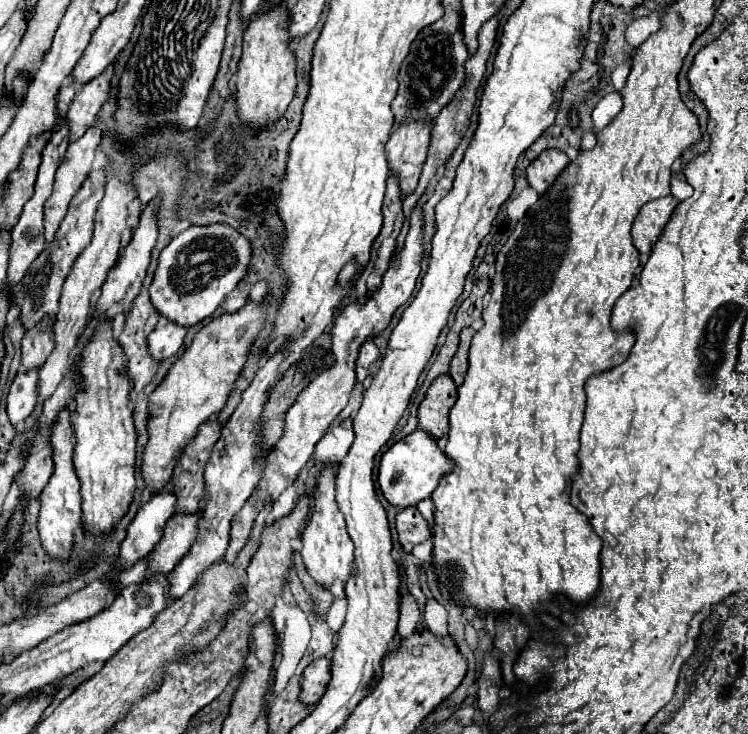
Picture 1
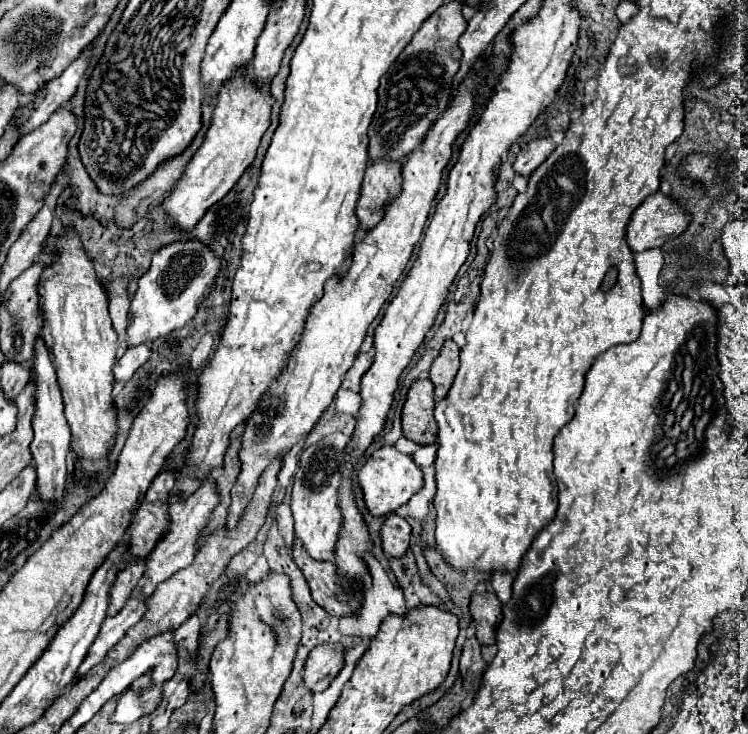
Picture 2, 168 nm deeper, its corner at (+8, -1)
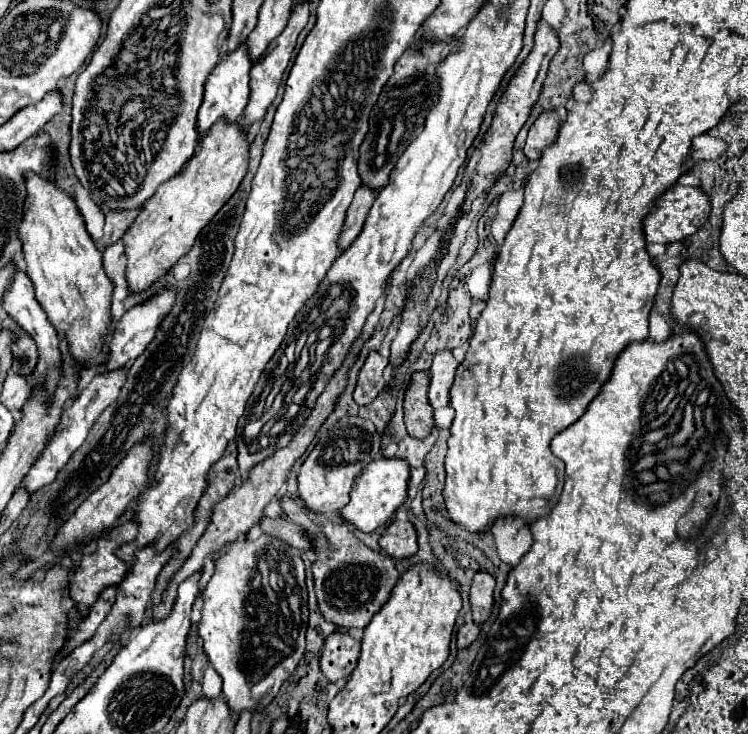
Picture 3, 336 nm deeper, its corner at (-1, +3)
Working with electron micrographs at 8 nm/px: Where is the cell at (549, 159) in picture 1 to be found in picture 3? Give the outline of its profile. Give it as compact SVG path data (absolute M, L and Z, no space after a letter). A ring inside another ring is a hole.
M547 111L547 113L539 115L539 119L529 129L527 143L523 149L529 161L537 161L543 155L543 151L547 147L551 147L553 141L557 141L559 127L561 127L561 121L555 111Z

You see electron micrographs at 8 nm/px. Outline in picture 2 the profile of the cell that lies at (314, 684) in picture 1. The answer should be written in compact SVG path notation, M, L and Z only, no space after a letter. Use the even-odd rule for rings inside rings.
M330 643L318 645L306 659L304 683L312 693L320 693L330 687L334 677L344 667L344 651L334 649Z

